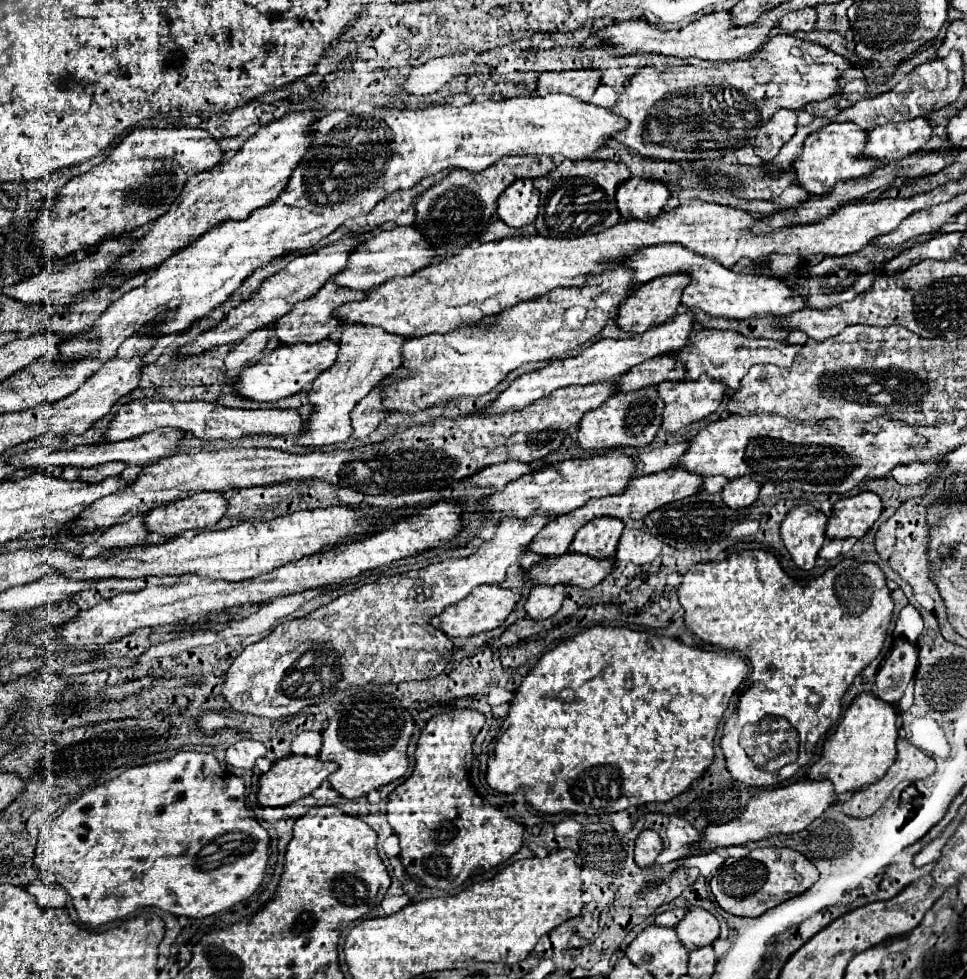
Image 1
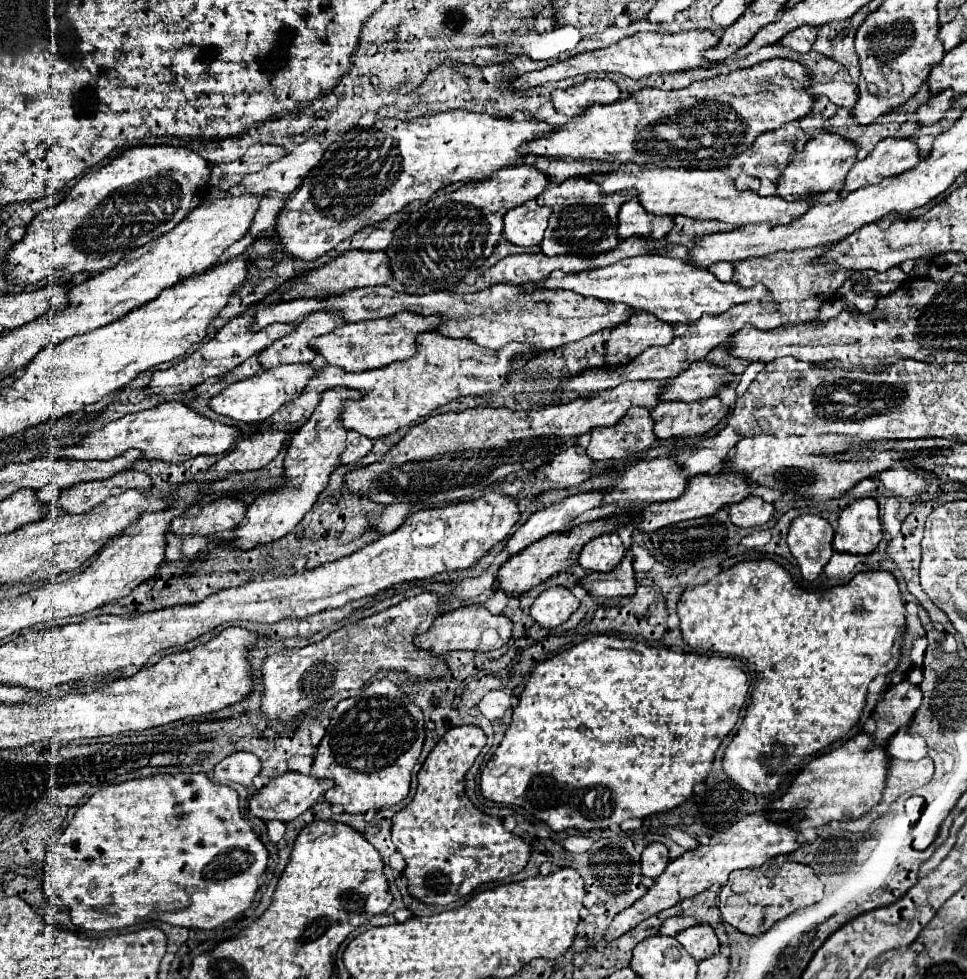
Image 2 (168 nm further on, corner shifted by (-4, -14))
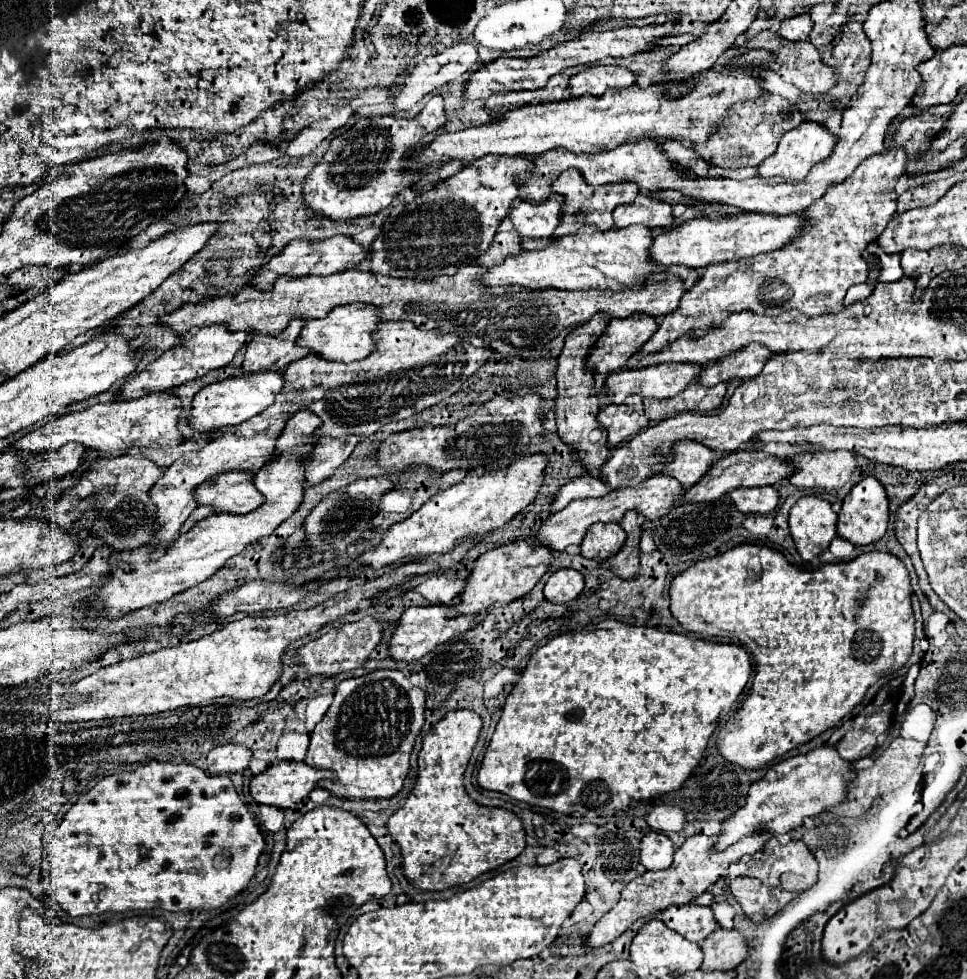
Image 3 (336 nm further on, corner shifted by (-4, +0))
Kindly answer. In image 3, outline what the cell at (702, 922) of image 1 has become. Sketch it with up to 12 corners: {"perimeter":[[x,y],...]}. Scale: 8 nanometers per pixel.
{"perimeter":[[672,905],[662,921],[694,943],[718,927],[712,909]]}

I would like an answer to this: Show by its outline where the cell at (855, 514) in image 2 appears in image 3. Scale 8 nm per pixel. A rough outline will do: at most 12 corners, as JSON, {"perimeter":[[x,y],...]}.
{"perimeter":[[874,477],[844,497],[838,535],[854,545],[882,539],[888,497]]}

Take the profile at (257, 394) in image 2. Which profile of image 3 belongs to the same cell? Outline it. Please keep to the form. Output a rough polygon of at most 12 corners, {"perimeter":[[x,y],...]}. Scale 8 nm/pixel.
{"perimeter":[[282,371],[202,387],[188,415],[196,431],[238,425],[272,405]]}

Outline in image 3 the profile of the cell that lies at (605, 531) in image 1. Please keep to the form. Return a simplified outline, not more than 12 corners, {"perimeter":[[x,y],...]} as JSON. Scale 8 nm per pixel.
{"perimeter":[[596,523],[582,541],[582,555],[608,559],[620,551],[620,523]]}

